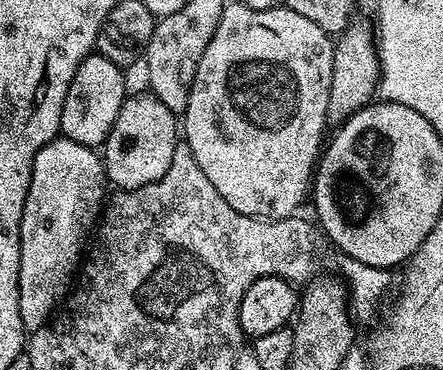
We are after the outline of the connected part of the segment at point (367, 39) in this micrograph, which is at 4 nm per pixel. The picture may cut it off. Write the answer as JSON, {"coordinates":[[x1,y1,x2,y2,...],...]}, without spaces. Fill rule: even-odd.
{"coordinates":[[352,20,335,41,333,55,333,83,329,89,327,119,338,127,352,117,359,109,372,104,379,88,379,50,377,34,372,22]]}

